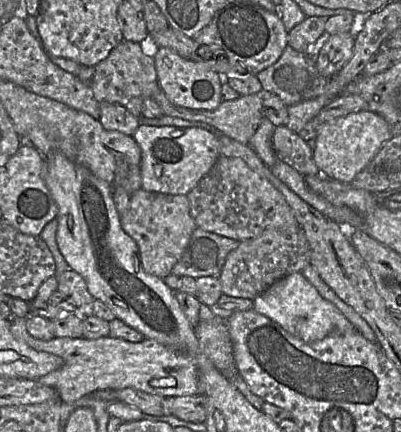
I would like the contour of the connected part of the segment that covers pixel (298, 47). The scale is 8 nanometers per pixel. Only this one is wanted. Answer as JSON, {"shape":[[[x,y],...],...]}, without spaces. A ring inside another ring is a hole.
{"shape":[[[307,16],[288,34],[288,45],[296,51],[314,58],[328,35],[325,31],[327,17]]]}

